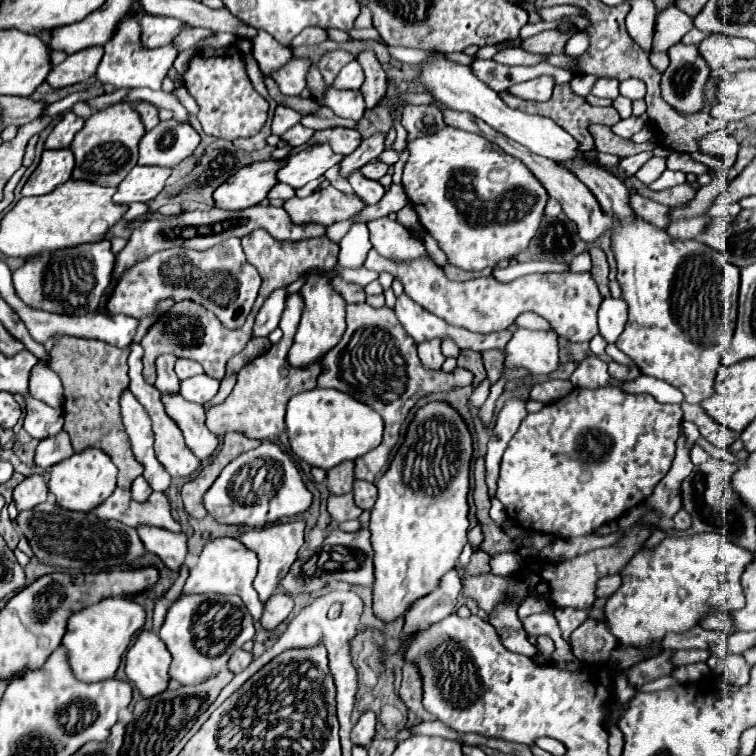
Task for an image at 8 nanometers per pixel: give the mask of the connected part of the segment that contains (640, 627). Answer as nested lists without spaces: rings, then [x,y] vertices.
[[[695,534],[681,538],[665,538],[655,548],[641,548],[619,572],[621,586],[609,596],[605,604],[605,624],[609,632],[619,640],[621,646],[649,646],[663,640],[665,634],[687,632],[697,626],[711,610],[733,612],[746,604],[741,586],[741,574],[751,562],[753,552],[731,544],[725,536],[719,534]]]

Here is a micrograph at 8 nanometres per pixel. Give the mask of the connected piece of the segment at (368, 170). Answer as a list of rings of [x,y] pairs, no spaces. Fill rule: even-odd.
[[[369,162],[367,166],[361,168],[361,174],[369,180],[379,180],[381,176],[387,174],[387,170],[389,170],[389,166],[383,164],[383,162]]]

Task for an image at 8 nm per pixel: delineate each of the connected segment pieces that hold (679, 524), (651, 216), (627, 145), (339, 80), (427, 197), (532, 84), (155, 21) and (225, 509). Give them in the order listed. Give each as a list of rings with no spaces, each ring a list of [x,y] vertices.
[[[679,510],[675,516],[673,516],[673,524],[677,530],[687,530],[691,528],[691,514],[687,510]]]
[[[631,194],[631,208],[635,210],[637,216],[641,216],[645,222],[655,224],[661,230],[667,230],[671,220],[667,220],[669,208],[663,208],[663,204],[657,204],[649,198],[643,198],[639,194]]]
[[[591,124],[589,132],[591,132],[591,136],[595,140],[595,148],[599,152],[607,152],[620,159],[643,151],[652,151],[656,147],[656,144],[650,141],[636,144],[631,140],[622,139],[615,135],[609,126],[603,126],[603,124]]]
[[[357,60],[349,62],[347,66],[341,68],[341,72],[337,74],[335,82],[333,82],[333,88],[339,88],[339,90],[359,90],[361,84],[363,84],[365,76],[363,76],[363,68]]]
[[[445,126],[437,134],[409,142],[409,160],[403,170],[403,190],[407,192],[423,228],[447,254],[447,262],[467,272],[477,272],[487,266],[493,268],[501,260],[509,260],[527,250],[541,224],[543,208],[547,204],[545,188],[521,160],[507,156],[481,136],[451,126]]]
[[[539,76],[539,78],[527,80],[527,82],[515,84],[515,86],[511,86],[507,92],[509,92],[509,94],[515,94],[515,96],[519,96],[519,98],[523,98],[523,100],[545,102],[545,100],[551,96],[553,86],[555,86],[553,76]]]
[[[151,14],[139,16],[139,24],[143,28],[141,40],[147,48],[157,48],[161,44],[169,44],[181,32],[181,26],[183,26],[181,20],[151,16]]]
[[[263,442],[259,448],[241,454],[223,468],[205,494],[205,508],[221,524],[261,528],[305,512],[311,506],[311,500],[313,494],[305,488],[293,460],[283,454],[277,444]]]

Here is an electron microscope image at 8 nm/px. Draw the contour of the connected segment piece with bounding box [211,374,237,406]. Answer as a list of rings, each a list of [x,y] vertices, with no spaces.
[[[231,374],[231,376],[225,376],[223,380],[221,380],[221,388],[219,388],[219,392],[217,392],[217,396],[211,400],[211,406],[215,406],[215,404],[221,404],[229,394],[231,394],[231,390],[233,390],[233,386],[235,386],[235,382],[237,382],[237,374]]]

